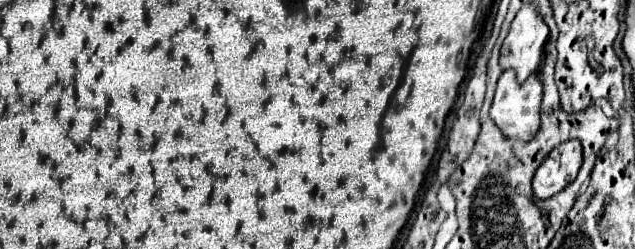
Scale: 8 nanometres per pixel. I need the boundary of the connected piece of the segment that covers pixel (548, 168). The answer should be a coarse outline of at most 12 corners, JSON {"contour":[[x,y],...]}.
{"contour":[[577,139],[557,145],[533,177],[533,193],[563,191],[583,163]]}

